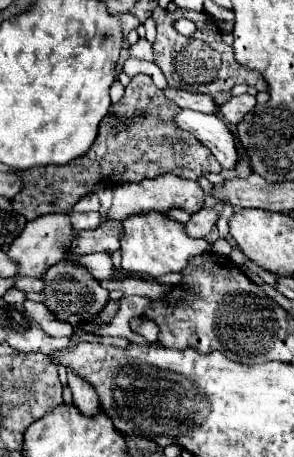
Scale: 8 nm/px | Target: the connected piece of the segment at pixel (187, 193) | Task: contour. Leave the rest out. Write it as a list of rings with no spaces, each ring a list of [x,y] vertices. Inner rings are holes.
[[[160,175],[154,179],[144,179],[140,183],[120,183],[114,189],[114,205],[110,207],[108,219],[124,221],[132,213],[146,213],[146,211],[160,211],[168,213],[170,209],[184,209],[188,213],[196,213],[204,205],[204,193],[196,181],[186,181],[176,175]]]

